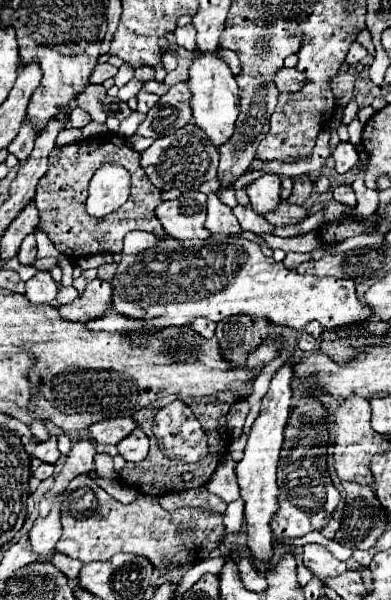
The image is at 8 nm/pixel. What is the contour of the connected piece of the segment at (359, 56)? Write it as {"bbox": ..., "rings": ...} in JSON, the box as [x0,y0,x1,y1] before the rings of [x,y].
{"bbox":[345,41,368,64],"rings":[[[354,41],[351,44],[351,48],[348,52],[348,55],[345,61],[348,64],[357,64],[359,63],[366,55],[368,54],[367,50],[360,45],[358,42]]]}

